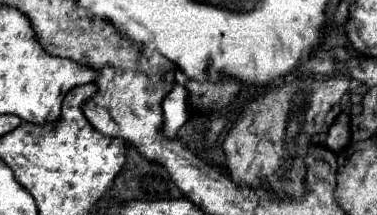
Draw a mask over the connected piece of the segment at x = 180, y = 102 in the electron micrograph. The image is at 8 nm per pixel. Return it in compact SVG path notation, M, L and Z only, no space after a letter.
M174 85L174 89L166 95L162 109L164 109L164 121L162 121L162 135L172 139L178 135L180 127L188 119L188 107L186 107L186 89L182 85Z

